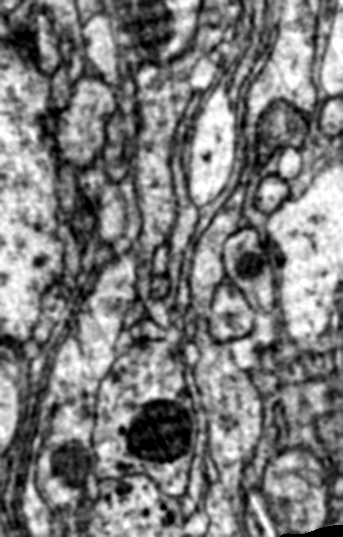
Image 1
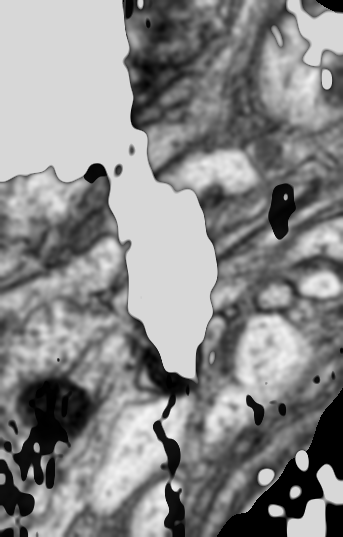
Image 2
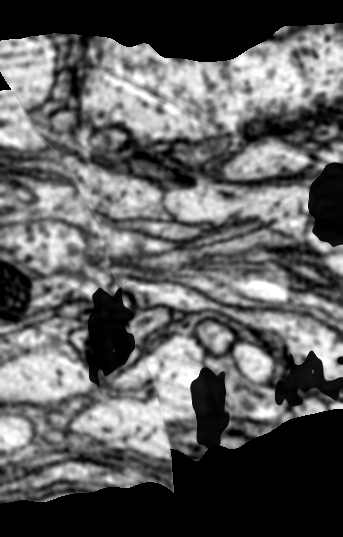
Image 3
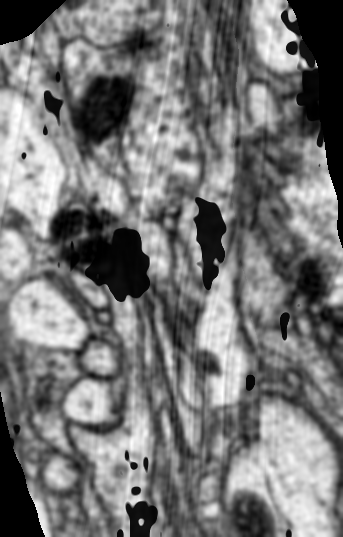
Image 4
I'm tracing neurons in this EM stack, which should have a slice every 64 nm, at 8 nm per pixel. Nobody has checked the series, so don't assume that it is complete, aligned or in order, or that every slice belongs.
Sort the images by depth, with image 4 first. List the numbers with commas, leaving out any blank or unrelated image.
4, 2, 3, 1

